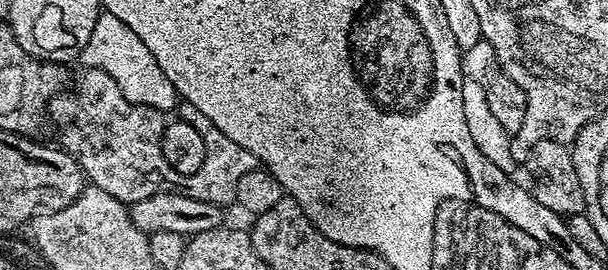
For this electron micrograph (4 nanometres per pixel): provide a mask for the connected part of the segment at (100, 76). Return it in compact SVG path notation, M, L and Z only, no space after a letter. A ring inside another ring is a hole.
M85 68L84 73L79 74L76 86L61 95L55 95L48 104L48 119L51 124L58 126L58 139L62 150L67 151L82 167L87 180L93 186L104 189L104 193L112 193L121 203L127 205L136 201L144 201L144 197L152 197L152 193L164 193L175 191L186 195L186 175L176 173L168 161L164 161L164 149L162 148L162 134L168 122L163 112L136 105L120 93L120 85L104 73L104 69ZM86 75L94 75L94 95L86 95L90 87L86 87Z

